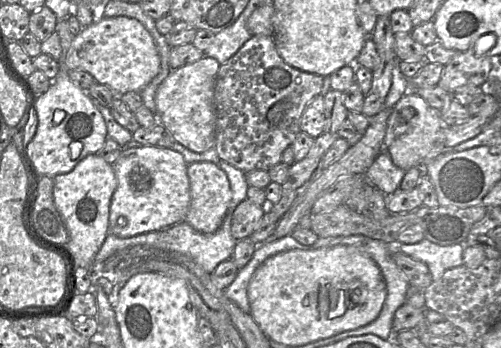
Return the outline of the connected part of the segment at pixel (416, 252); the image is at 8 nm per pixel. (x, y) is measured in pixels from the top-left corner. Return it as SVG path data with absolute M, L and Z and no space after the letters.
M424 238L418 243L399 244L399 251L423 262L428 267L433 282L446 271L463 265L464 248L458 244L441 246Z

